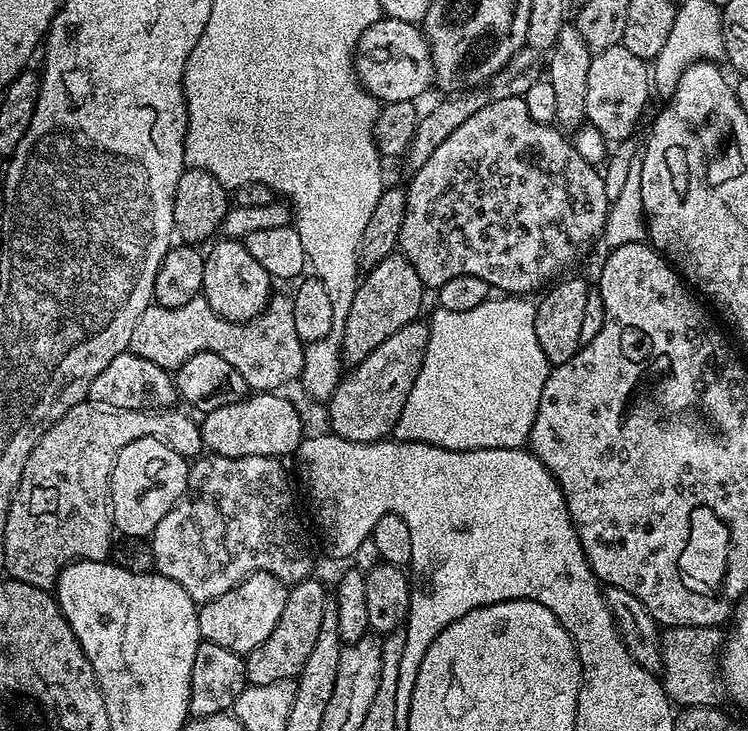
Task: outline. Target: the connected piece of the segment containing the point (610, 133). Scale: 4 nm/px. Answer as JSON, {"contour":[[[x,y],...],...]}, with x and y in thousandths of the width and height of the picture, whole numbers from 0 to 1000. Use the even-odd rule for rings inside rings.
{"contour":[[[833,59],[822,60],[793,75],[783,101],[783,150],[790,174],[798,175],[814,194],[844,193],[845,179],[866,142],[869,93],[858,79],[842,74]]]}

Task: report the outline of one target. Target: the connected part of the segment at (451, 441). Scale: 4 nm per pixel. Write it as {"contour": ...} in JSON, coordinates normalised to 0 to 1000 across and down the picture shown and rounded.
{"contour":[[[654,408],[644,419],[634,419],[634,424],[582,423],[578,438],[571,439],[572,466],[570,484],[564,490],[564,501],[559,506],[559,517],[553,517],[553,528],[548,528],[548,539],[543,544],[543,555],[537,555],[537,566],[529,579],[528,601],[564,605],[575,610],[586,610],[608,618],[627,618],[646,613],[701,613],[706,595],[714,583],[714,572],[719,566],[719,550],[725,550],[725,528],[730,528],[730,517],[735,499],[730,484],[725,484],[725,473],[719,473],[719,457],[714,457],[714,435],[717,416],[706,408]]]}

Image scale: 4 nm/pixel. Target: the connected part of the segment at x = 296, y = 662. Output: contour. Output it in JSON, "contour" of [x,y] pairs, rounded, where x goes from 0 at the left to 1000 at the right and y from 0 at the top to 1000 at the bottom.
{"contour":[[[422,791],[386,803],[382,829],[377,834],[377,845],[372,845],[372,856],[366,856],[366,867],[361,867],[350,884],[330,893],[326,910],[333,936],[360,936],[400,926],[404,911],[409,911],[409,900],[414,900],[414,889],[420,889],[420,878],[425,878],[425,862],[430,862],[430,840],[440,825],[440,811],[439,815],[433,811],[432,802]]]}

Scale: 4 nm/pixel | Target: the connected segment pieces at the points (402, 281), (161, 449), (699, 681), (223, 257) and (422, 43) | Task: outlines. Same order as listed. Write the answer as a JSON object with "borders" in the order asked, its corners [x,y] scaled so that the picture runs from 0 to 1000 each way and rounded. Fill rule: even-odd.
{"borders":[[[[533,347],[521,349],[505,358],[505,364],[491,368],[488,378],[492,379],[477,387],[473,413],[465,416],[463,430],[457,487],[471,501],[481,498],[495,479],[511,473],[521,457],[532,457],[537,446],[557,436],[570,404],[567,387],[559,380],[559,369],[553,369],[545,354]]],[[[211,596],[184,599],[184,605],[174,605],[174,610],[163,610],[158,621],[158,632],[152,632],[147,670],[150,672],[150,715],[154,726],[166,733],[202,735],[205,725],[227,703],[227,698],[246,679],[251,663],[253,631],[245,624],[233,621],[222,605],[217,605]]],[[[906,854],[893,856],[882,867],[882,912],[885,915],[885,934],[888,948],[904,966],[952,966],[959,962],[957,951],[964,951],[965,930],[960,923],[960,904],[965,896],[969,866],[961,858],[940,859],[939,856],[922,856]]],[[[294,326],[283,337],[283,341],[277,341],[273,352],[271,405],[297,435],[322,440],[338,438],[353,424],[365,404],[365,379],[360,378],[356,369],[350,369],[350,364],[345,364],[345,358],[325,331]]],[[[511,25],[500,36],[495,36],[484,47],[484,52],[476,60],[473,73],[473,97],[476,108],[488,123],[504,137],[513,142],[527,140],[560,138],[560,131],[580,115],[580,100],[578,96],[578,71],[572,66],[572,53],[567,51],[566,42],[556,33]]]]}

